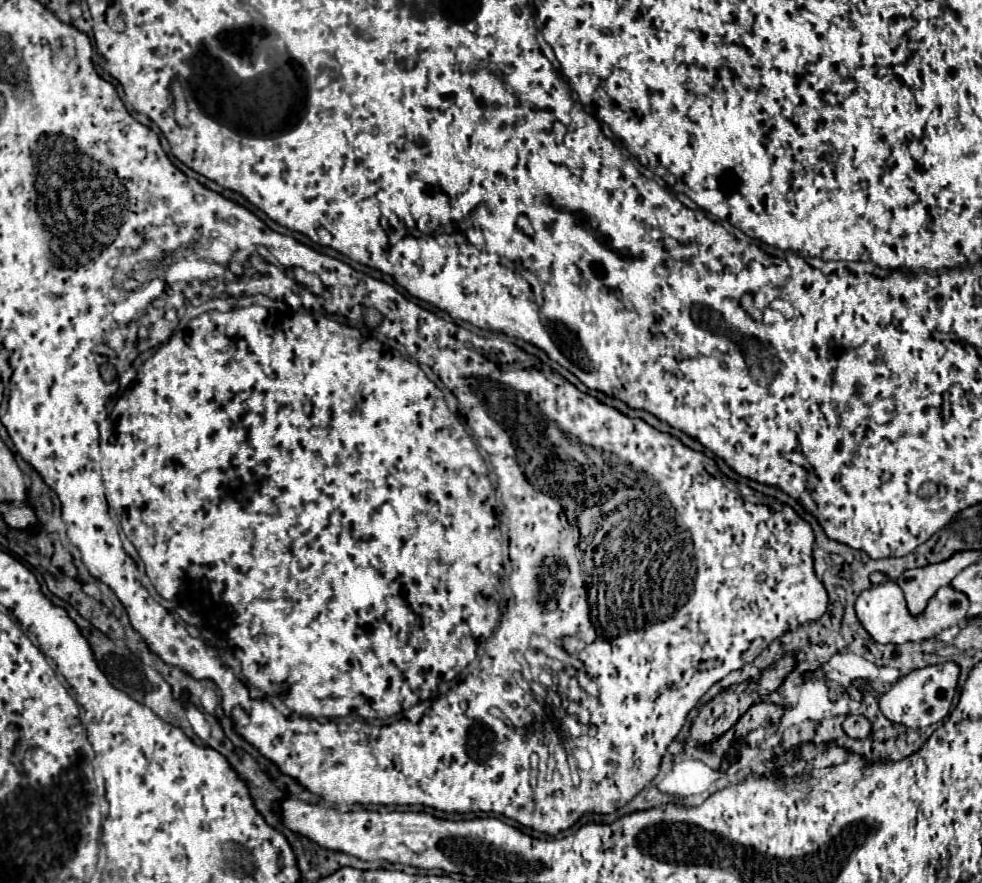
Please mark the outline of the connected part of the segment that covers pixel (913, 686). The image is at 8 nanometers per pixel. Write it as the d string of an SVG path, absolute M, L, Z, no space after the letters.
M954 662L912 670L906 676L900 676L896 684L880 696L880 710L888 720L904 724L908 728L924 728L936 724L950 714L959 673L960 670Z

